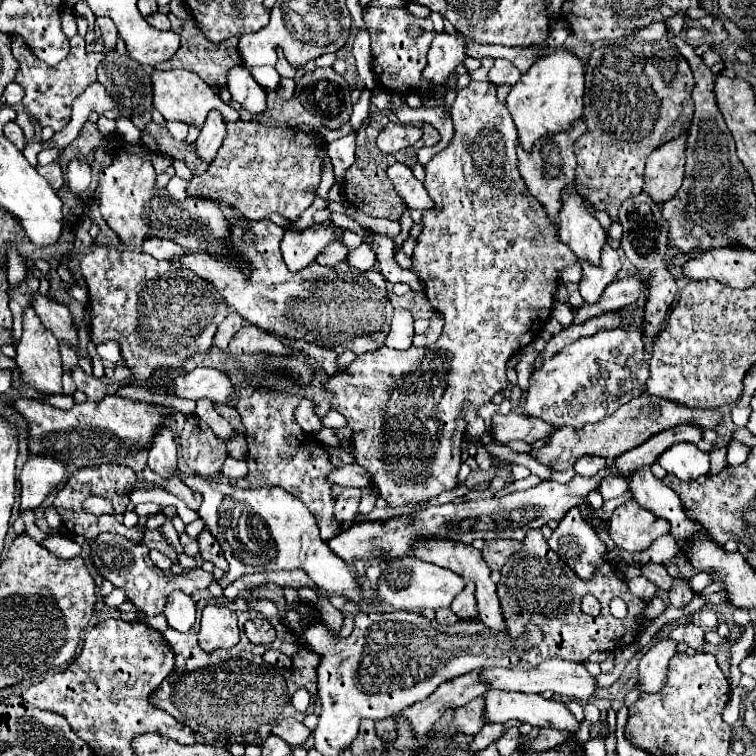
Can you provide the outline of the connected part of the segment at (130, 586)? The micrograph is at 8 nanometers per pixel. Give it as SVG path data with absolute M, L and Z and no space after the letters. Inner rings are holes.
M104 532L104 534L100 534L98 540L90 542L90 548L92 548L92 562L94 562L96 570L106 580L110 580L114 586L126 588L128 600L134 602L146 616L160 614L164 610L164 606L166 606L166 598L170 596L170 592L174 592L178 588L184 590L186 594L194 594L194 592L208 590L210 584L218 582L214 578L214 574L210 574L210 572L206 572L202 568L182 572L182 574L162 572L150 562L148 548L144 544L134 544L134 542L130 542L130 540L126 540L124 536L118 536L118 534L106 534Z

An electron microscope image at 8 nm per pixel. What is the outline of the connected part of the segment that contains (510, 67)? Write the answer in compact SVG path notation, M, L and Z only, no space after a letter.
M496 58L494 66L488 72L488 80L494 82L496 86L500 86L500 84L514 86L520 80L520 76L522 76L520 70L510 60L506 60L506 58Z

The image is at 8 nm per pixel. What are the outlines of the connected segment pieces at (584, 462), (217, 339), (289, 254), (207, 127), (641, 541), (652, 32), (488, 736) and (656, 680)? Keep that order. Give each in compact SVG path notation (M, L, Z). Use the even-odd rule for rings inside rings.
M578 458L578 462L574 464L574 470L584 478L592 478L606 466L608 466L608 462L604 458Z
M234 312L228 314L226 320L218 326L218 332L216 332L216 336L214 336L214 344L216 344L218 348L226 350L226 348L228 348L228 342L230 342L232 336L242 328L242 324L244 324L244 320L238 318L238 314L234 314Z
M312 224L304 230L286 230L284 240L280 244L282 258L288 270L298 272L312 264L328 244L342 238L346 228L336 224Z
M212 110L202 126L202 132L200 132L200 138L196 140L198 144L198 156L212 162L216 158L216 152L218 148L222 146L226 138L226 120L222 118L220 112Z
M628 500L610 518L610 538L628 552L646 550L656 538L670 532L670 522L650 514L650 510Z
M658 22L658 24L650 24L650 26L644 26L644 28L638 28L634 32L634 36L640 36L642 40L662 40L666 38L668 34L668 28L664 22Z
M506 722L506 724L486 724L486 726L472 738L472 742L468 744L468 748L474 750L474 752L484 750L492 740L500 738L502 732L504 732L506 728L512 728L514 724L516 724L516 722Z
M668 638L656 640L638 664L636 688L640 694L658 694L666 686L666 672L670 658L676 654L676 642Z

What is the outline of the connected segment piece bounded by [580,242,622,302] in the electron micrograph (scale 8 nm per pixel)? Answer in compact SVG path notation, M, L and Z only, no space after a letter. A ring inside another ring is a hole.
M608 242L602 248L598 264L590 264L588 260L580 260L580 264L582 264L580 294L586 302L598 300L602 290L616 278L620 266L622 266L616 250Z

